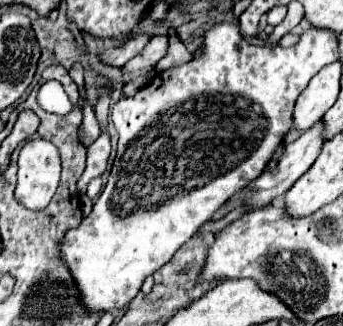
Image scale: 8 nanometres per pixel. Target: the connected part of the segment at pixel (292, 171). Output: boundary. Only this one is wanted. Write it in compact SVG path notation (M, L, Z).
M317 122L317 126L311 126L295 142L285 146L277 170L269 174L263 172L255 180L253 194L245 202L253 208L261 208L271 204L277 196L285 194L295 184L295 180L313 166L323 144L325 138L321 138L321 122Z

